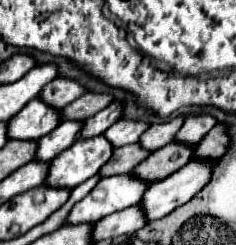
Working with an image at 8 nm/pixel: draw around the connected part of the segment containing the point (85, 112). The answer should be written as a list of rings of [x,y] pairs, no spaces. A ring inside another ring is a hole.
[[[86,92],[78,100],[74,100],[70,106],[64,108],[64,118],[74,118],[74,120],[86,120],[106,108],[112,102],[112,94],[108,92]]]

